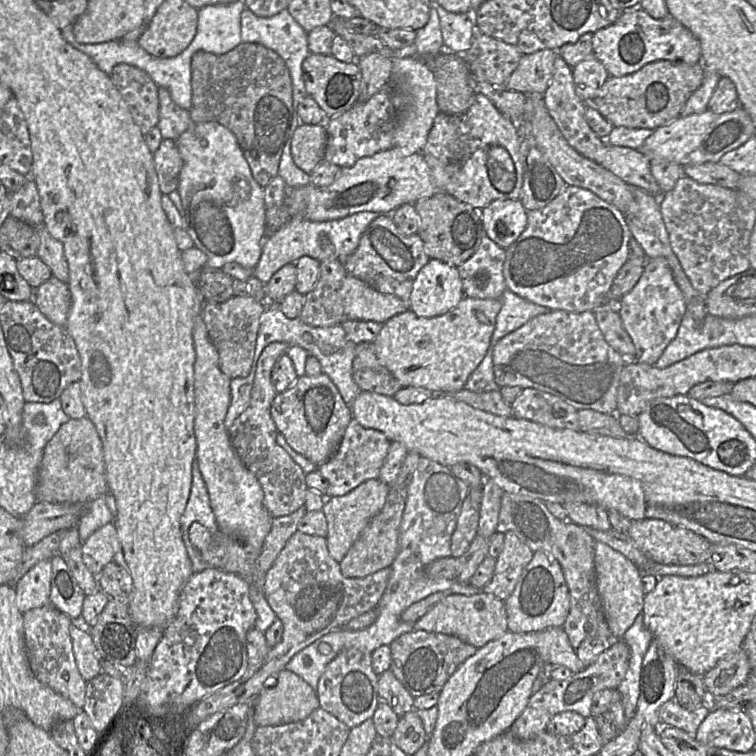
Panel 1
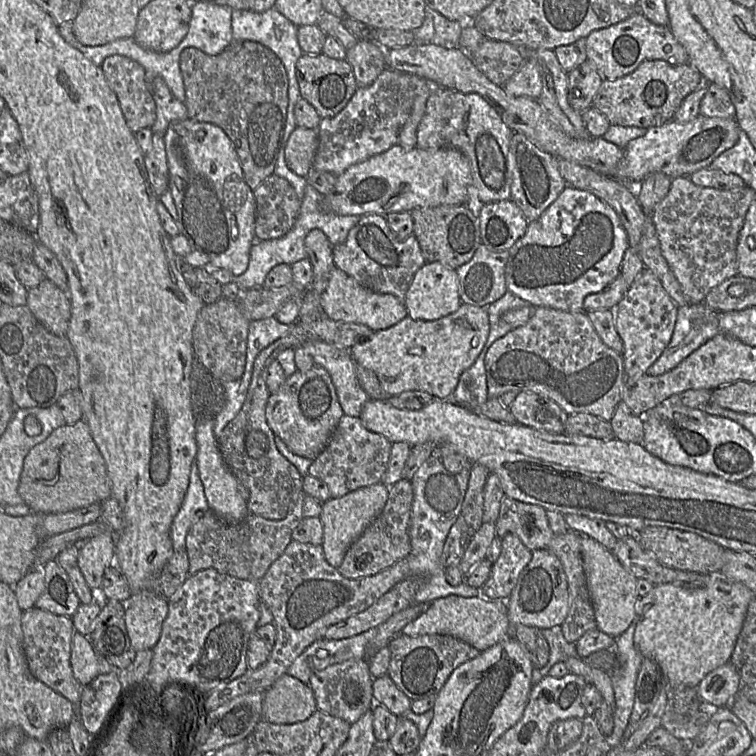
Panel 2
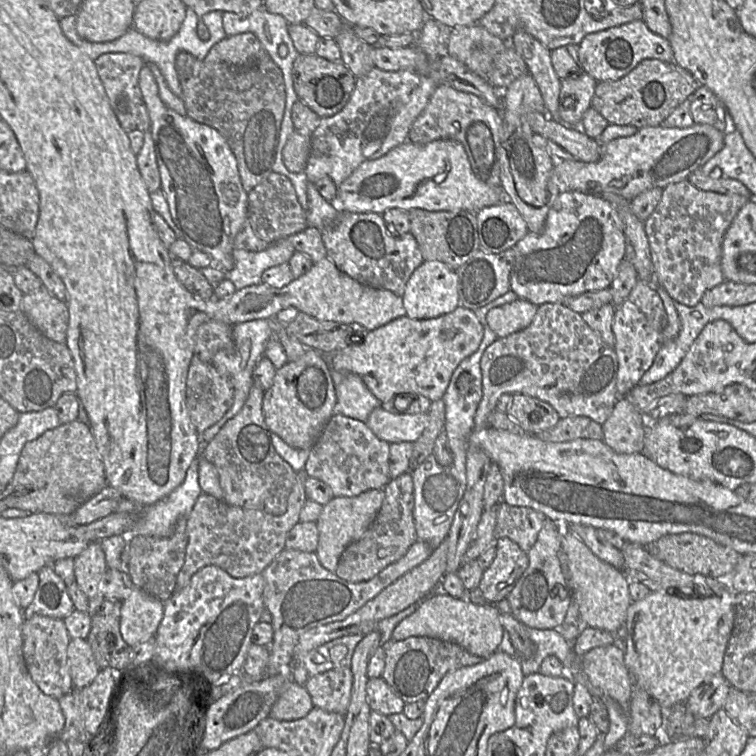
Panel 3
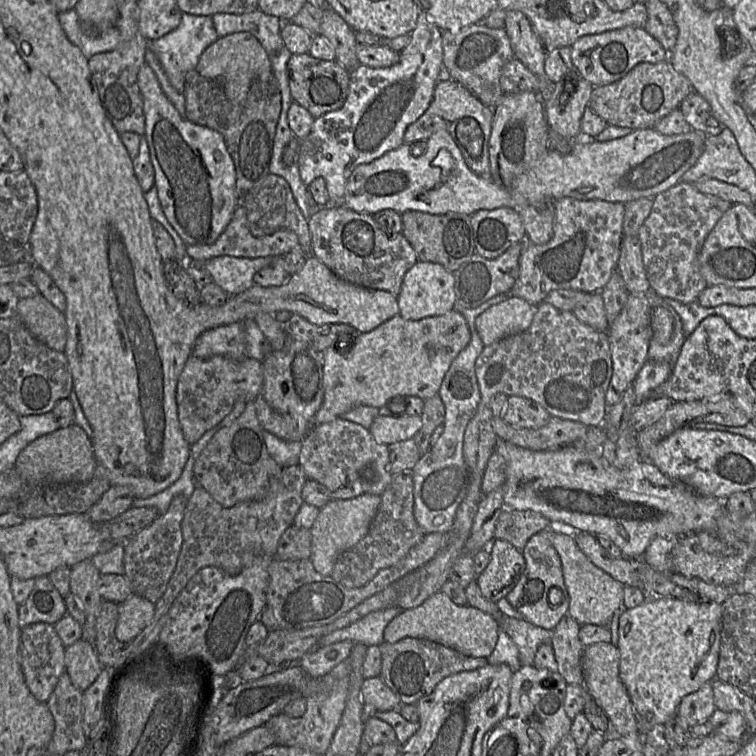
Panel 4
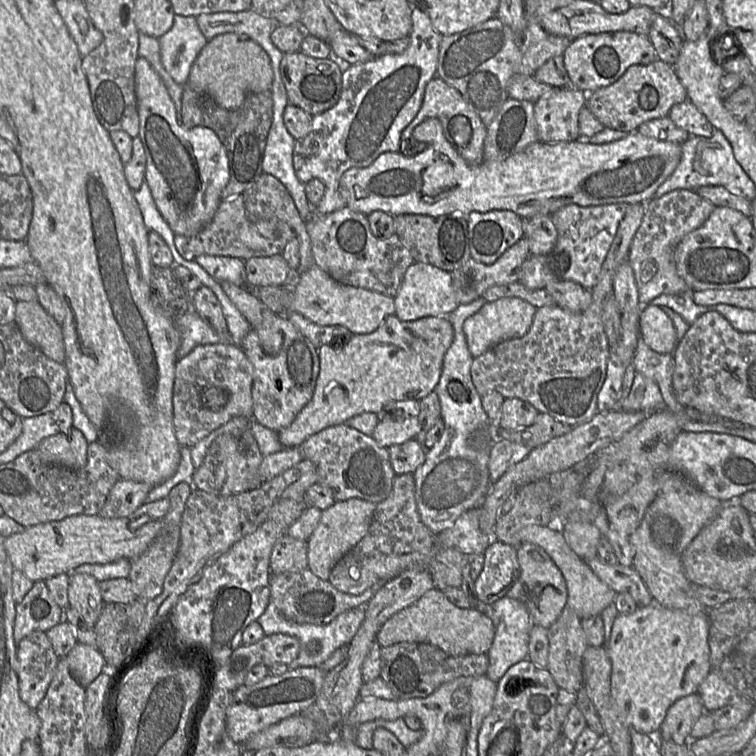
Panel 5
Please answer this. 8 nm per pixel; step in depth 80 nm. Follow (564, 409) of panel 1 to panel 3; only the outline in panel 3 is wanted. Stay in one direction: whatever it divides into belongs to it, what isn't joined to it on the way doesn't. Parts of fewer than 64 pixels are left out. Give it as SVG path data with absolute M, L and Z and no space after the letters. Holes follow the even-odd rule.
M513 394L505 412L526 433L536 434L557 424L560 416L547 402L525 394Z

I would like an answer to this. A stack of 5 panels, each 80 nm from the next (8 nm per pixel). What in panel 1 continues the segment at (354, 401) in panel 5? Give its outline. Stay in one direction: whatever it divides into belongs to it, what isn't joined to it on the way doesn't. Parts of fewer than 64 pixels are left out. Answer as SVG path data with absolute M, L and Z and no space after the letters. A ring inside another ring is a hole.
M464 297L454 309L433 318L419 317L411 310L397 314L383 324L381 331L373 341L377 358L403 388L423 387L435 395L460 391L488 351L495 329L496 317L501 307L502 302L499 298Z

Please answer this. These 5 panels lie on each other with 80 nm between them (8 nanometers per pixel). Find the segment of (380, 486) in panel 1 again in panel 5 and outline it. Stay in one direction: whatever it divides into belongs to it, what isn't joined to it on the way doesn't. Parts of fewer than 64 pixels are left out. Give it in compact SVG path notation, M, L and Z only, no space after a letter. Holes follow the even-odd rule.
M359 498L337 501L321 513L319 523L307 540L307 568L327 580L336 562L367 533L377 504Z

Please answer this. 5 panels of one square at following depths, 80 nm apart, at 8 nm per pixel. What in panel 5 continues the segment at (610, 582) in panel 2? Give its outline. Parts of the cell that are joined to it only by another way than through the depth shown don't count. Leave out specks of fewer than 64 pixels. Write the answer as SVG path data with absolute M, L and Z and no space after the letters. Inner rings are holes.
M531 525L520 530L520 539L522 543L530 542L540 546L551 557L566 582L568 592L566 605L581 619L601 615L601 612L613 602L617 593L602 582L589 565L569 547L560 529Z

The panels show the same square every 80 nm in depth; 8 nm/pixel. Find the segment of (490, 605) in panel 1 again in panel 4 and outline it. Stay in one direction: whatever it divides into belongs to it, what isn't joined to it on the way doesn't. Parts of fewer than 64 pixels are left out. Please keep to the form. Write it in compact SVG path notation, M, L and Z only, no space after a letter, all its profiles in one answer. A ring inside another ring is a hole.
M440 590L421 605L406 609L393 618L384 629L383 638L388 643L405 637L428 639L467 656L488 658L495 648L499 630L498 622L491 615L470 605L458 606Z

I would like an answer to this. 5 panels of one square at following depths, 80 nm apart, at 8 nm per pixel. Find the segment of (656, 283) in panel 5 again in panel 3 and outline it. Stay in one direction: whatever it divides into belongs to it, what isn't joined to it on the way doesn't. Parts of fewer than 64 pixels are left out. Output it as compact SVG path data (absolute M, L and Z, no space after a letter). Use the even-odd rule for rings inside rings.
M688 179L663 189L660 202L644 221L644 229L654 281L674 301L695 306L706 291L725 281L721 268L723 238L739 210L749 200L741 195L700 190Z

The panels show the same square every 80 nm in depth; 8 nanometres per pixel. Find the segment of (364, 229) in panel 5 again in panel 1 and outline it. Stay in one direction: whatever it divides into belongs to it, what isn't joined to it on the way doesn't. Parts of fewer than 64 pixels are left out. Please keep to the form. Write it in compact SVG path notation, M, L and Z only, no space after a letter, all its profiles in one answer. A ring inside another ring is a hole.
M380 214L366 228L357 249L345 260L344 266L347 274L357 277L383 294L398 297L410 310L413 283L419 271L429 260L419 235L404 235L389 214Z

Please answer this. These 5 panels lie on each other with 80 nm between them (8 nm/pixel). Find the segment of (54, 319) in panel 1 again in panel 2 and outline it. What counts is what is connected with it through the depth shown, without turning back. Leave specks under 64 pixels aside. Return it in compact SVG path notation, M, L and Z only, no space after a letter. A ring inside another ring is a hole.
M45 279L37 287L29 289L26 306L48 331L66 336L71 316L71 303L67 292Z

